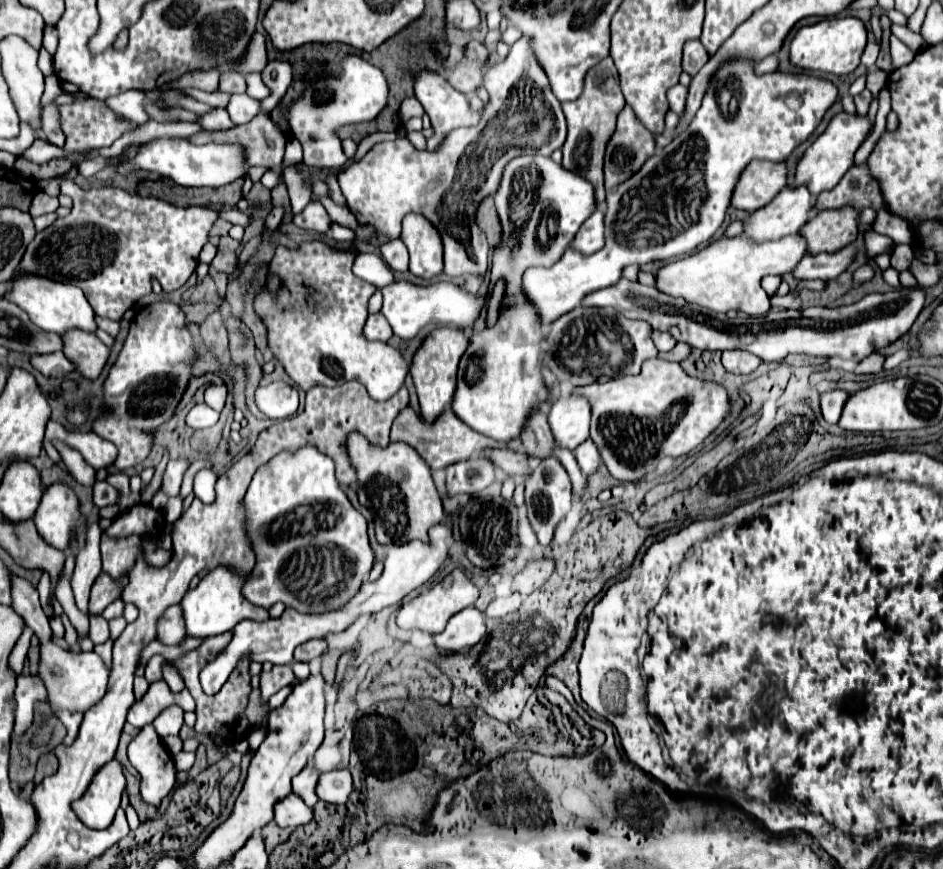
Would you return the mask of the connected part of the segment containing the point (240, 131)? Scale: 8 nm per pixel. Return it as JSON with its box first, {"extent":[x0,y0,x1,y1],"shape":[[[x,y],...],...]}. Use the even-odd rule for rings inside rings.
{"extent":[190,117,286,169],"shape":[[[256,117],[252,123],[236,125],[232,131],[202,131],[190,137],[196,145],[206,143],[230,143],[244,149],[246,167],[262,165],[268,169],[280,169],[286,145],[286,133],[268,117]]]}

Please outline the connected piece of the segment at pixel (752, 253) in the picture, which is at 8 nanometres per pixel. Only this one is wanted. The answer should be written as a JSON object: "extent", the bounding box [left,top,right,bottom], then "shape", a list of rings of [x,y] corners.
{"extent":[656,233,808,317],"shape":[[[800,233],[764,243],[756,243],[742,235],[724,237],[720,241],[712,241],[708,247],[696,251],[690,257],[664,265],[656,273],[656,281],[660,291],[672,297],[684,297],[688,303],[696,303],[720,313],[736,309],[752,317],[754,315],[762,317],[770,309],[770,299],[760,287],[762,277],[792,273],[800,259],[804,257],[804,253],[808,253],[808,245]]]}

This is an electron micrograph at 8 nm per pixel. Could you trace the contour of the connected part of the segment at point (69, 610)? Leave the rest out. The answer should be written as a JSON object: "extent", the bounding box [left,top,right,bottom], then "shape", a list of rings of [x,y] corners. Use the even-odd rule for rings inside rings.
{"extent":[54,579,88,631],"shape":[[[62,579],[62,581],[60,581],[60,587],[54,589],[54,595],[58,597],[64,613],[68,615],[68,619],[72,621],[72,625],[76,627],[76,631],[80,631],[80,625],[82,625],[82,623],[88,623],[88,617],[86,617],[84,613],[80,613],[80,609],[76,607],[70,581],[68,581],[68,579]]]}

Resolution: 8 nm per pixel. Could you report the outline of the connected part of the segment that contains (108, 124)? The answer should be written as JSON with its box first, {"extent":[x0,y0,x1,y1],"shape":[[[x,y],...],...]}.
{"extent":[58,97,136,155],"shape":[[[74,97],[72,103],[58,107],[58,115],[60,115],[60,127],[66,135],[66,147],[64,147],[66,153],[86,155],[94,149],[110,147],[116,139],[120,139],[124,133],[136,127],[136,123],[132,123],[126,117],[120,117],[104,101],[92,99],[92,97]]]}

